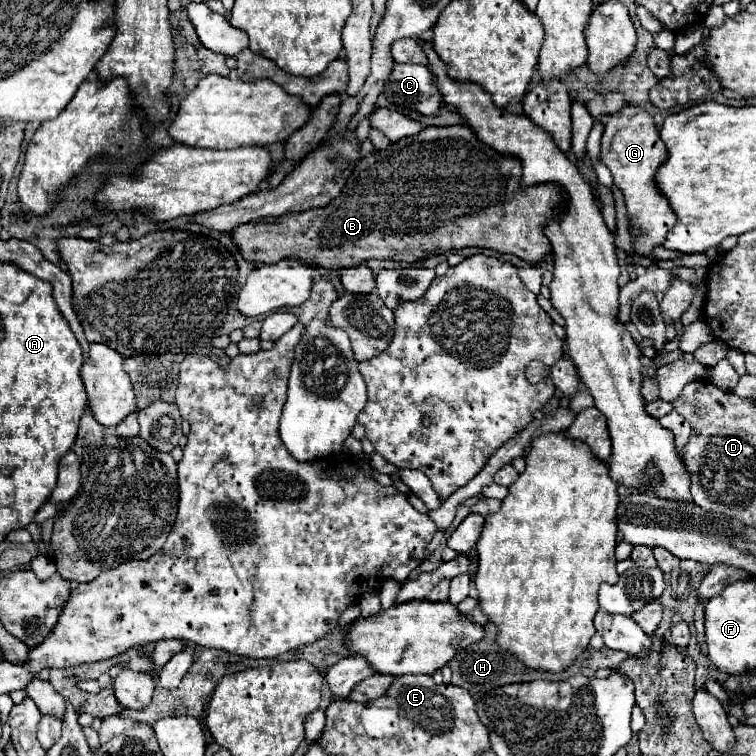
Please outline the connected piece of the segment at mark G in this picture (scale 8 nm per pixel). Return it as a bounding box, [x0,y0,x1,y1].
[601,103,675,257]

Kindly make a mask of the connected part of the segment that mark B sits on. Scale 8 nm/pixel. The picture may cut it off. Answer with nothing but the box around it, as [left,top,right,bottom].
[229,127,563,269]

